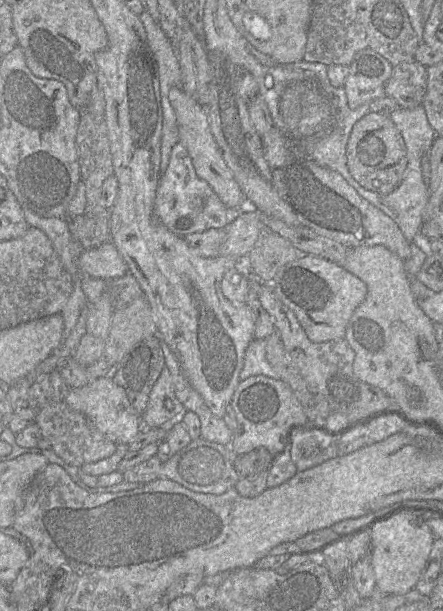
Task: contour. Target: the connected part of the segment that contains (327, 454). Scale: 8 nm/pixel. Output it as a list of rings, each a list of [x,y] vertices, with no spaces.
[[[297,429],[290,432],[291,459],[298,471],[304,471],[338,456],[340,434],[321,429]]]

